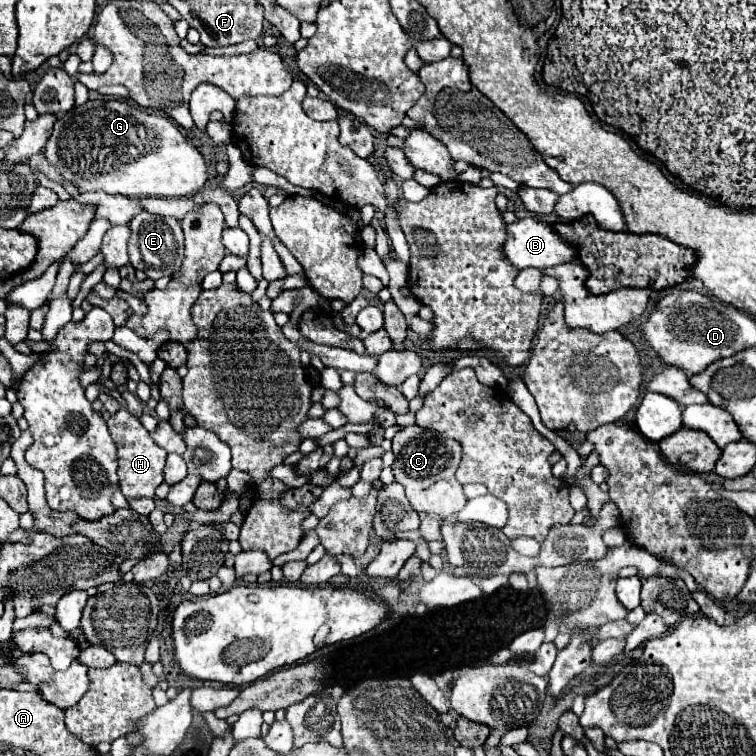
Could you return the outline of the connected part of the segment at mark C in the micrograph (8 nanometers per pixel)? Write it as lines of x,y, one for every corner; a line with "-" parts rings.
407,426
393,438
393,454
395,454
395,480
405,486
407,500
417,512
437,514
439,518
447,518
457,514
467,504
467,496
463,494
463,486
455,478
455,470
461,462
461,444
457,440
449,440
435,430
425,430
419,426

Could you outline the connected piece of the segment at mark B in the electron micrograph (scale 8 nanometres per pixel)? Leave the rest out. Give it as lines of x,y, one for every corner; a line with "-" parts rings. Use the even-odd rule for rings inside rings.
523,218
523,220
517,220
515,224
507,224
507,242
503,246
505,250
505,256
507,260
517,266
519,270
523,268
539,268
539,270
545,270
545,268
551,268
551,266
557,266
557,264
567,264
567,262
575,262
577,260
577,250
573,250
573,244
569,244
567,240
563,240
551,224
545,224
537,218

